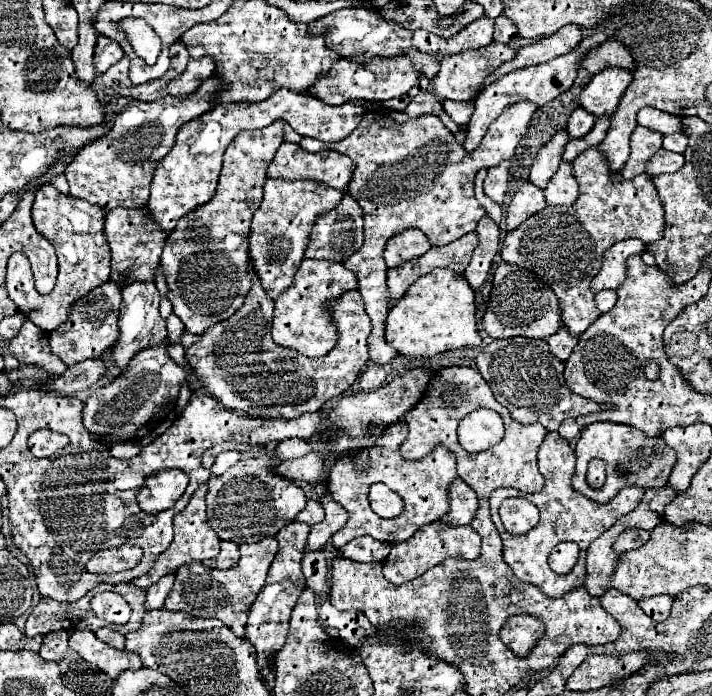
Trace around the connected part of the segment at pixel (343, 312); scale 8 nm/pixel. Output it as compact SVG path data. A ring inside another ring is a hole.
M249 262L251 290L245 296L245 304L227 320L209 328L197 344L193 344L185 358L205 384L205 388L231 410L243 410L249 416L265 418L297 418L305 412L321 410L321 406L347 390L363 366L367 364L367 336L371 332L371 320L365 312L365 302L359 292L345 292L345 296L333 300L329 314L337 324L337 344L333 352L321 358L309 358L296 350L277 345L271 336L271 323L275 304L263 292L259 276Z

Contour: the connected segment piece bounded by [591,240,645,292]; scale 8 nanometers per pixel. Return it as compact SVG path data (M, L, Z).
M621 240L613 244L603 256L603 266L599 274L591 280L591 290L601 292L605 288L617 290L627 276L627 258L633 254L641 254L645 250L645 244L641 240Z

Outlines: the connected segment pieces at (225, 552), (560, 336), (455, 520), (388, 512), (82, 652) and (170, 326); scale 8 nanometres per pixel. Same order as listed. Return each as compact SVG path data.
M221 542L221 552L217 558L203 560L207 568L217 568L217 570L229 570L233 564L239 560L239 546L235 542Z
M561 326L559 328L559 332L557 334L553 334L549 340L547 340L547 344L549 344L549 348L551 348L551 352L559 358L559 360L567 360L569 358L569 354L571 354L571 350L573 350L573 346L577 344L577 338L575 336L571 336L569 334L569 330L565 328L565 326Z
M455 478L449 486L449 496L451 496L451 508L449 514L443 516L445 522L461 526L461 524L471 524L475 512L477 512L477 496L473 490L463 484L463 480Z
M373 484L373 488L369 488L369 502L373 512L381 518L395 518L403 508L401 496L397 496L397 492L389 490L385 484Z
M75 632L69 638L69 646L89 664L103 670L107 676L117 678L123 670L139 670L141 658L127 650L113 650L105 642L101 642L93 632Z
M171 314L169 318L167 318L167 340L169 340L169 344L179 344L181 342L181 336L183 336L183 332L185 332L185 326L181 324L181 320L175 316L175 314Z

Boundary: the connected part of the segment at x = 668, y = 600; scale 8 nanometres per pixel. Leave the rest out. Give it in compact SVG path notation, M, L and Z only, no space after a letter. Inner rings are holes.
M659 594L659 596L653 596L653 598L639 600L639 606L643 608L643 612L647 616L651 616L653 620L665 620L669 616L671 604L673 604L673 598L667 596L667 594Z

